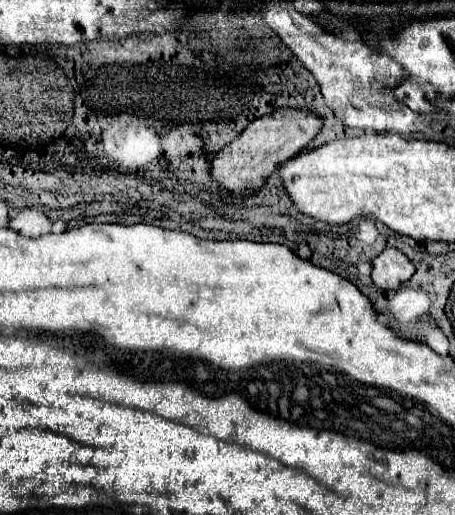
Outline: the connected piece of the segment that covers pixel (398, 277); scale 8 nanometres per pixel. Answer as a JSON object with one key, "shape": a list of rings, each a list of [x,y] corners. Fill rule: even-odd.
{"shape":[[[387,248],[373,260],[371,278],[381,290],[395,290],[401,284],[409,282],[413,272],[415,266],[401,250]]]}

